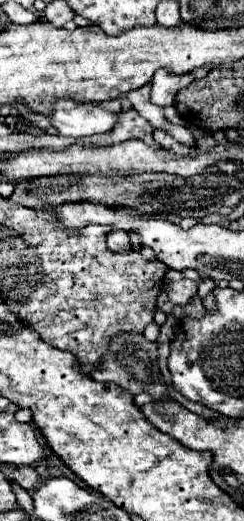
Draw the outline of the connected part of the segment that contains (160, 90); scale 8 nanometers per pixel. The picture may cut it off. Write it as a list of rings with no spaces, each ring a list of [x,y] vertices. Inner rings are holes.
[[[157,70],[151,80],[151,102],[163,108],[173,106],[177,92],[187,84],[191,84],[191,80],[193,80],[191,74],[175,76],[175,74],[167,74],[165,70]]]

